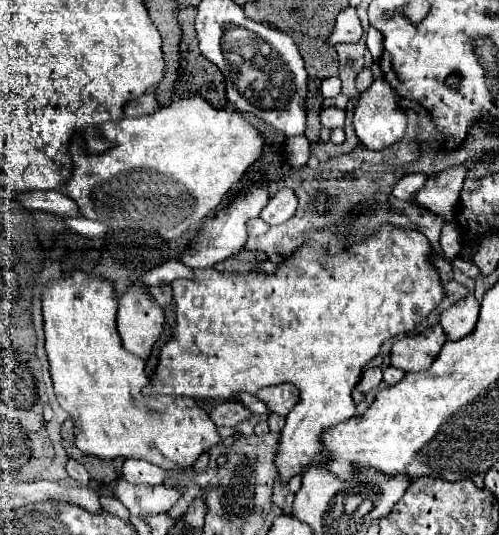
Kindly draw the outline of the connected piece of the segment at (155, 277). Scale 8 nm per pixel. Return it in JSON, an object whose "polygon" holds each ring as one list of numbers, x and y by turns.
{"polygon":[[166,261,164,265,160,267,154,267,152,271,144,271,142,273,142,281,146,285,168,285,176,279,194,279,194,273,192,273,192,267,184,265,182,261]]}

